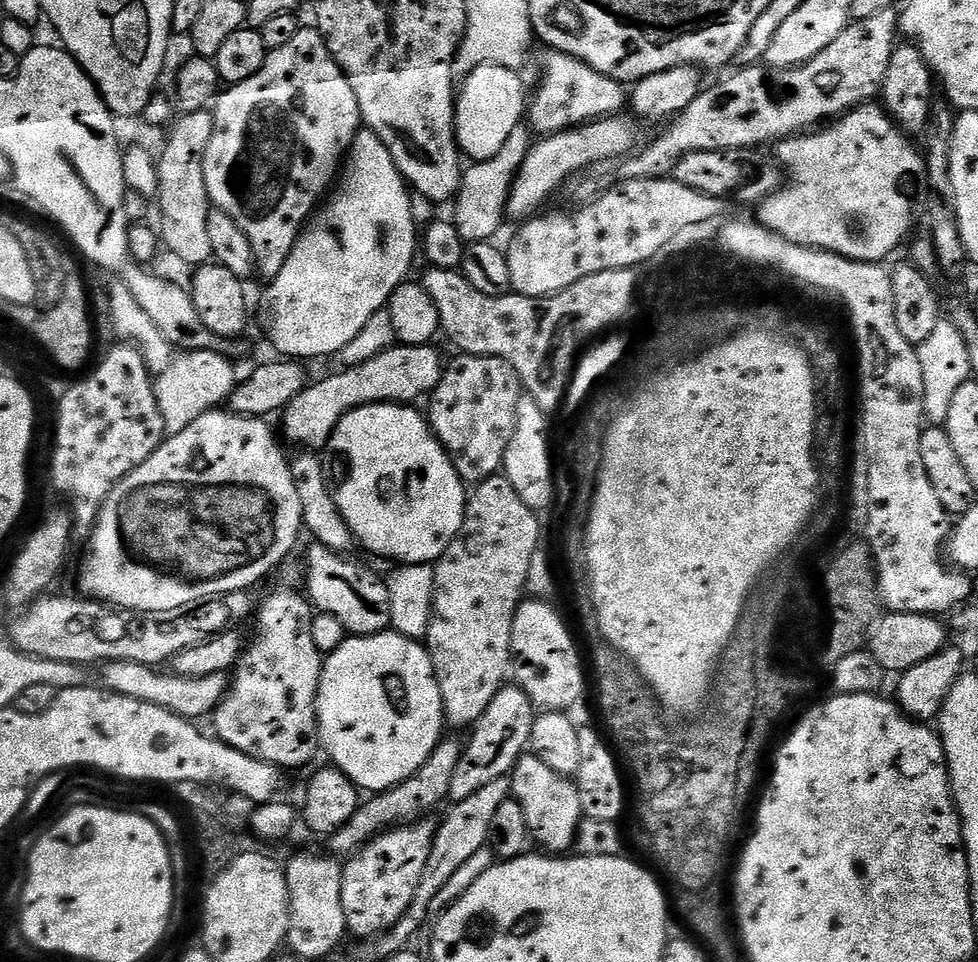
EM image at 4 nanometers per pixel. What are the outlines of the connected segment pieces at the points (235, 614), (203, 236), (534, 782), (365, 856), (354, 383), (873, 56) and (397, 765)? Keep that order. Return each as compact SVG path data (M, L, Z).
M245 590L242 592L232 592L228 596L218 596L214 600L207 601L195 610L184 611L181 610L175 614L157 614L154 612L132 612L128 608L117 608L111 604L103 603L99 600L91 598L79 598L75 600L72 596L52 596L53 594L45 594L32 601L27 608L19 613L20 616L13 622L12 628L10 627L10 639L12 644L19 652L24 652L28 656L37 656L38 658L46 658L47 660L57 660L58 662L70 662L71 664L79 664L81 666L89 666L88 664L99 665L101 662L110 660L125 660L126 662L138 662L139 664L150 664L153 666L164 666L168 660L169 662L175 661L178 654L182 654L182 650L190 650L190 646L198 646L202 642L212 639L214 636L220 636L222 633L229 631L233 626L240 626L244 619L251 617L254 612L254 600L252 604L251 591Z
M208 110L186 112L171 125L170 131L164 149L158 152L158 235L163 247L167 251L169 248L182 263L203 266L212 260L210 225L206 222L210 201L204 177L204 155L206 146L210 146L210 134L214 134L214 118Z
M535 754L521 756L520 761L512 768L510 779L512 796L526 814L529 837L535 843L537 840L544 847L541 849L545 853L567 853L575 845L576 833L580 831L580 822L585 817L575 779L560 776L550 770L550 766L546 766L546 762L542 762L542 758Z
M425 818L411 824L402 824L399 828L389 828L380 836L375 836L344 864L342 910L346 914L348 932L351 935L378 937L383 932L390 931L400 921L402 914L406 914L416 893L416 884L422 878L422 870L426 870L426 862L430 858L436 837L436 824L430 821L431 819Z
M397 343L380 352L369 361L360 365L345 367L325 380L309 383L307 388L289 402L282 413L284 419L283 439L292 444L300 444L304 450L327 449L328 439L334 434L340 419L353 408L367 404L403 404L411 405L412 400L423 401L438 386L444 377L446 360L432 344L410 346Z
M896 8L890 10L882 10L882 14L874 14L870 18L862 18L861 20L852 20L847 28L842 30L842 34L838 34L838 38L834 38L834 42L830 42L830 46L826 46L826 50L822 50L822 54L818 54L814 58L810 58L810 62L800 64L796 68L781 68L779 70L769 70L764 66L753 66L750 68L736 68L733 76L728 76L725 80L717 82L713 88L705 87L698 94L698 98L694 98L694 102L690 102L690 106L686 106L686 110L682 110L680 115L675 117L667 125L668 128L661 134L657 140L652 140L644 149L633 151L631 154L619 161L620 176L625 180L641 180L641 178L661 178L671 177L674 166L678 162L678 158L682 158L682 154L690 154L694 150L714 150L715 152L725 152L726 150L734 150L735 148L755 149L756 144L768 144L779 142L789 136L807 133L809 130L815 129L817 126L823 125L825 122L835 121L844 115L845 112L851 112L853 108L859 108L862 104L875 101L881 95L884 87L884 79L886 78L886 66L890 66L890 58L892 51L898 47L898 12Z
M395 630L379 632L377 636L349 635L342 642L342 646L338 646L338 650L327 653L324 660L324 669L320 675L318 698L316 699L316 717L318 718L320 746L323 755L325 757L328 755L332 759L329 761L342 774L346 774L346 778L350 778L350 782L356 785L357 789L368 794L375 794L389 792L391 788L396 788L402 782L406 782L406 778L410 778L415 772L422 770L422 766L434 754L434 750L440 745L440 741L446 732L442 694L438 690L438 678L434 674L434 666L427 647L420 640L412 640L409 636L403 636Z

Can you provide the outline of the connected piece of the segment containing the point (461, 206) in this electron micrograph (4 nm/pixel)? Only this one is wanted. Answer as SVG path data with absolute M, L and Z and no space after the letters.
M525 124L514 128L510 138L494 158L471 163L461 175L460 191L457 192L452 222L466 244L493 241L503 220L506 220L509 192L516 172L525 161L532 145L531 129Z

